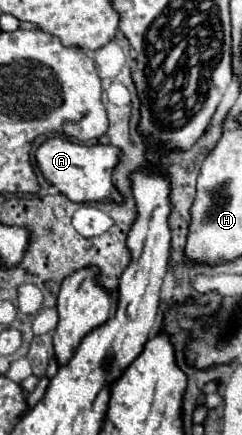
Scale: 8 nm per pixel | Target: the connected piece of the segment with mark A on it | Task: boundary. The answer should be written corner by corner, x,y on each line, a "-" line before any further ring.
55,137
55,139
47,139
37,149
37,163
39,163
39,169
45,175
45,179
75,203
121,203
123,195
111,183
111,173
119,165
121,155
123,155
123,151
115,145
79,145
79,143
63,141
63,139

